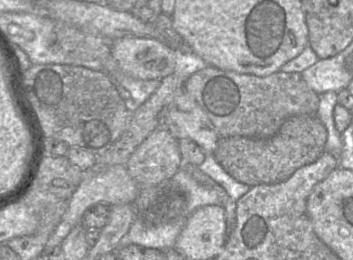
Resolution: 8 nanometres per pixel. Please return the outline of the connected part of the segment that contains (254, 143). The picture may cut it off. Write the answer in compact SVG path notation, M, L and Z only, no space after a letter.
M314 115L293 116L268 139L243 136L220 137L214 157L236 181L250 187L287 180L297 169L313 163L325 151L327 130Z

